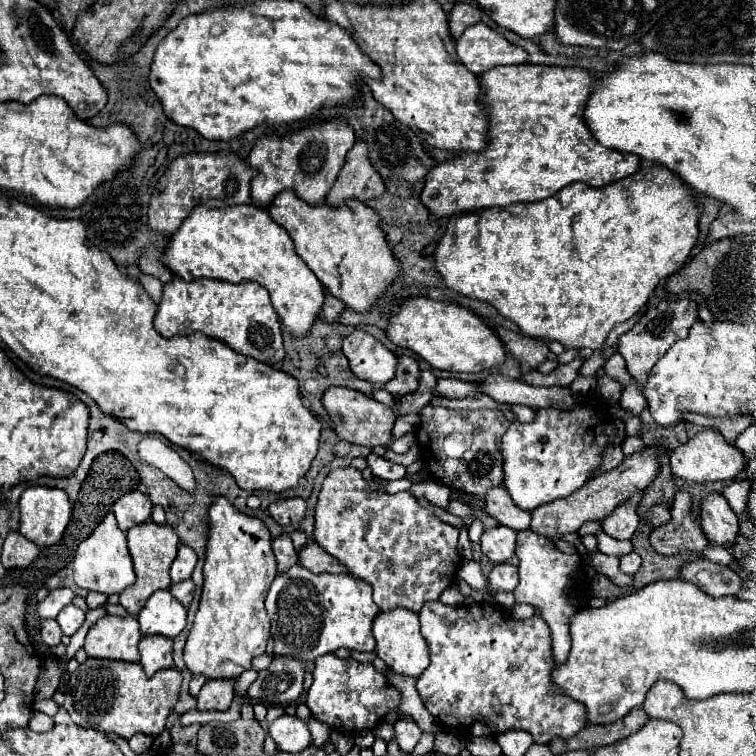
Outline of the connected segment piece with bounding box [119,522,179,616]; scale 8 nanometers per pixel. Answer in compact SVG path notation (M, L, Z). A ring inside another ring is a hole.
M147 522L147 524L139 524L133 526L131 530L127 530L127 544L129 544L129 552L133 556L133 564L135 564L135 574L137 574L137 582L129 588L125 588L125 592L121 592L119 596L119 604L133 616L137 616L141 612L141 608L145 606L147 598L155 592L155 590L163 590L169 588L171 578L169 578L169 566L177 556L177 548L179 548L179 538L177 534L167 526L167 524L155 524L155 522Z

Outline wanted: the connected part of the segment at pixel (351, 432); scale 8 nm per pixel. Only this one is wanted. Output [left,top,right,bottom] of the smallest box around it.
[323,386,395,448]

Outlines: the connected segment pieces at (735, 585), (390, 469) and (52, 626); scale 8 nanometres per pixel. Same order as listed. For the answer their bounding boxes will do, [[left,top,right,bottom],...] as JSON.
[[681,556,743,598],[367,454,407,480],[41,620,61,646]]

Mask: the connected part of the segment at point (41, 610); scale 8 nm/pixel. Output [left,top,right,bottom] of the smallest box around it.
[37,588,73,618]

